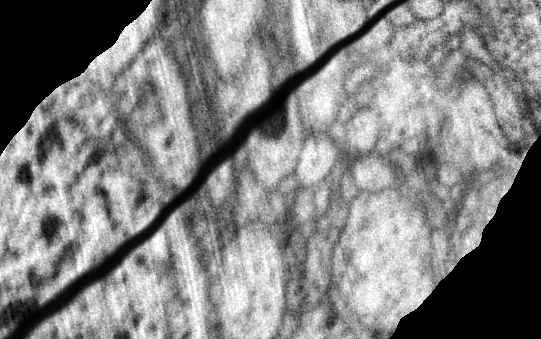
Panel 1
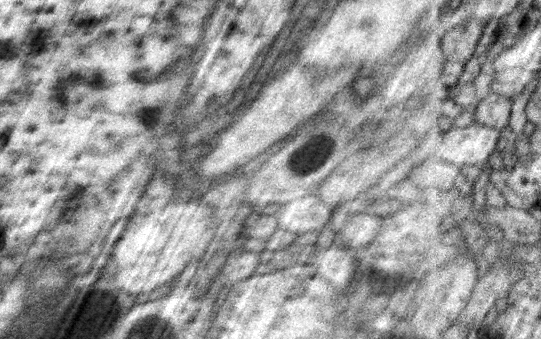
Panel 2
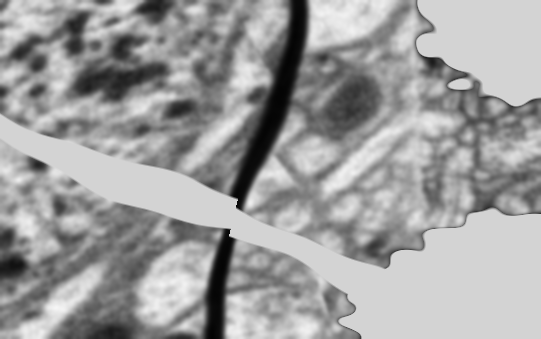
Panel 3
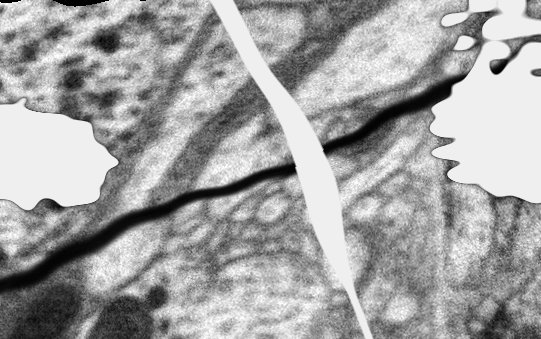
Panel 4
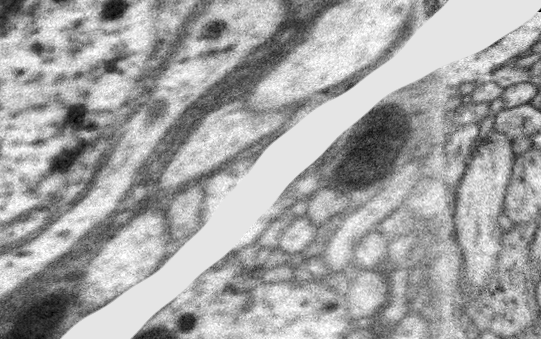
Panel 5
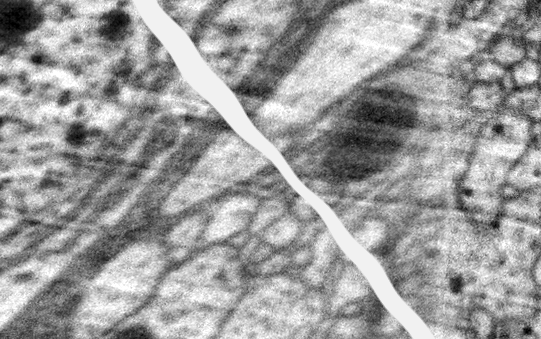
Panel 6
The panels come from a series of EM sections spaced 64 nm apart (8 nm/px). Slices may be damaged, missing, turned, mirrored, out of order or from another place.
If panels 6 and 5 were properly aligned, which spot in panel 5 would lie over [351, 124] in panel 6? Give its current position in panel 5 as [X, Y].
[353, 141]

